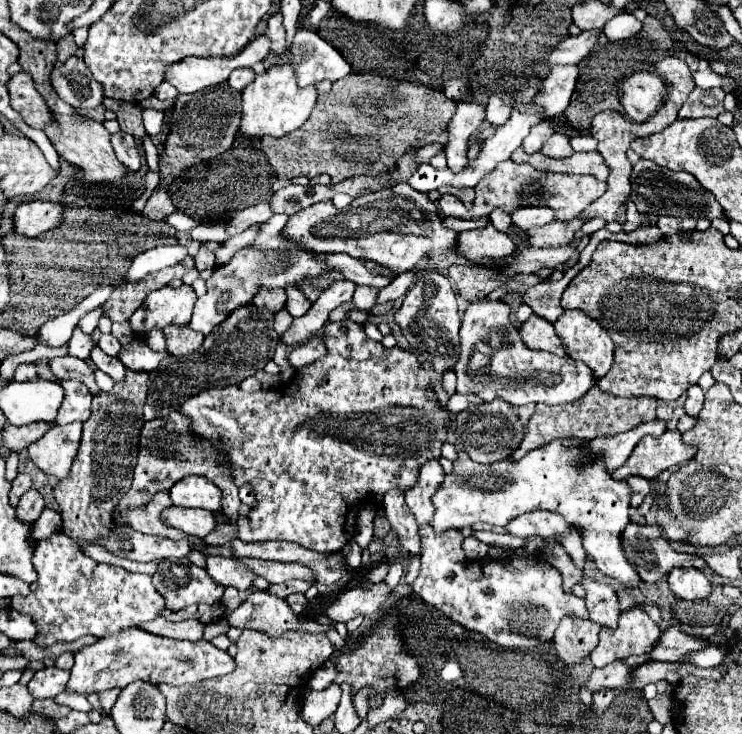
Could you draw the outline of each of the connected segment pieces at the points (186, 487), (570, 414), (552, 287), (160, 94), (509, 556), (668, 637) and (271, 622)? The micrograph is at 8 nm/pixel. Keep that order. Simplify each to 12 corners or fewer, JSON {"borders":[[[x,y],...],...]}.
{"borders":[[[205,476],[171,488],[181,508],[221,510],[221,490]],[[597,386],[565,406],[537,404],[511,458],[655,420],[657,398]],[[587,244],[581,260],[559,282],[529,288],[525,304],[537,316],[555,322],[563,314],[567,284],[589,262],[597,246]],[[166,81],[155,89],[154,96],[161,101],[175,98],[177,89]],[[531,536],[525,548],[491,546],[491,560],[543,562],[563,574],[569,592],[581,578],[559,542]],[[669,626],[647,656],[675,662],[703,642]],[[255,590],[227,622],[281,636],[322,633],[335,651],[346,645],[333,625],[301,620],[287,600]]]}

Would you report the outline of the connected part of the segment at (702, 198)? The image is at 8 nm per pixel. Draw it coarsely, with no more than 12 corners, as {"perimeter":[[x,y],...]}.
{"perimeter":[[649,160],[631,172],[641,214],[719,218],[719,202],[689,172]]}

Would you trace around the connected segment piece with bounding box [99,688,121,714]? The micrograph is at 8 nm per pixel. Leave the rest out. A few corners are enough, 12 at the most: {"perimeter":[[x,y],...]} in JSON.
{"perimeter":[[119,688],[99,692],[99,702],[109,714],[119,696]]}

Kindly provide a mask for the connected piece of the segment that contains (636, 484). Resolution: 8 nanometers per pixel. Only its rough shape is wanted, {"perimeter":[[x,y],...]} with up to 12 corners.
{"perimeter":[[627,478],[633,494],[631,506],[639,508],[649,494],[649,480]]}

